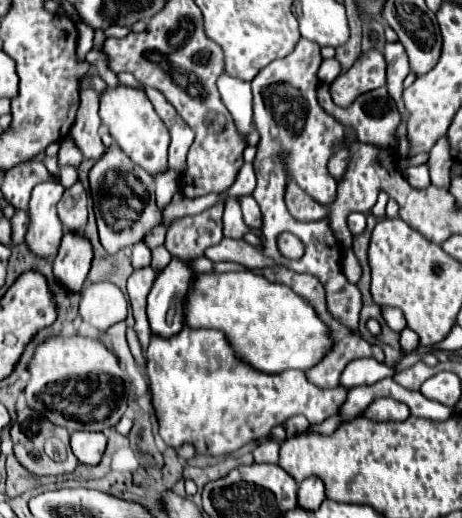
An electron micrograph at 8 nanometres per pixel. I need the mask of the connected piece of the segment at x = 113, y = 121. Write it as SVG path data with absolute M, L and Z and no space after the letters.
M118 86L118 88L108 88L100 96L100 118L102 124L108 128L112 138L118 142L118 146L130 156L130 160L144 170L148 170L152 176L168 168L166 154L168 154L168 130L154 112L148 96L144 90L128 88L128 86Z

